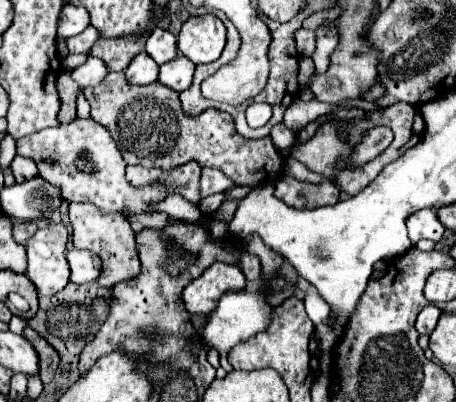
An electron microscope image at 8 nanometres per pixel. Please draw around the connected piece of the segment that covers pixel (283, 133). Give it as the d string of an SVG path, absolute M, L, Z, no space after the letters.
M277 124L277 126L271 130L271 140L273 140L275 148L285 150L285 148L289 148L289 146L293 144L295 136L293 136L293 132L291 132L289 128L285 128L283 124Z

